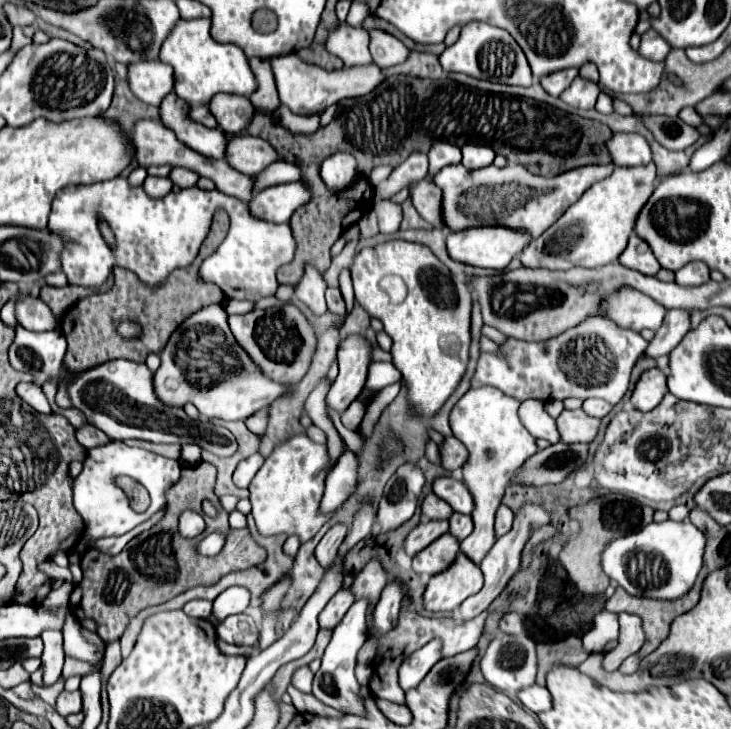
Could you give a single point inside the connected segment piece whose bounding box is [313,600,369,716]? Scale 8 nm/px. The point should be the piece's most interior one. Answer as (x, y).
(335, 684)

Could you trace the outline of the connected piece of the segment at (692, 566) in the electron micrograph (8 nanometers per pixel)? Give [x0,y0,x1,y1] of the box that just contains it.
[603,522,705,600]

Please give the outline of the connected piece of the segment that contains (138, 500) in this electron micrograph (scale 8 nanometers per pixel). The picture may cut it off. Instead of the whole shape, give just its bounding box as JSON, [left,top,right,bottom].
[115,476,149,512]

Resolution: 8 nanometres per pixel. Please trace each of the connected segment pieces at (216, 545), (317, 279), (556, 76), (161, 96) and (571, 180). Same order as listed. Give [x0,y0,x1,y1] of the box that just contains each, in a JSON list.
[[197,532,225,556],[295,264,327,314],[541,68,579,96],[129,62,175,106],[433,164,613,238]]

